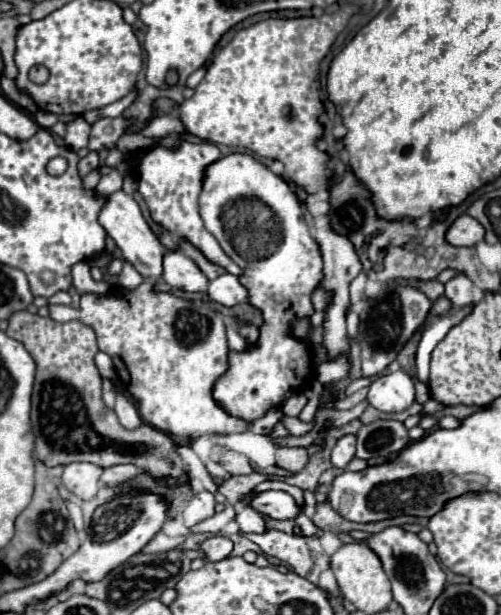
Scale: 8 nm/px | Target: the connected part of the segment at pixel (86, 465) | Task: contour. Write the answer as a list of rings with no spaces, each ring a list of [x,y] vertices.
[[[90,462],[66,464],[62,472],[62,484],[80,500],[92,500],[100,488],[102,468]]]

